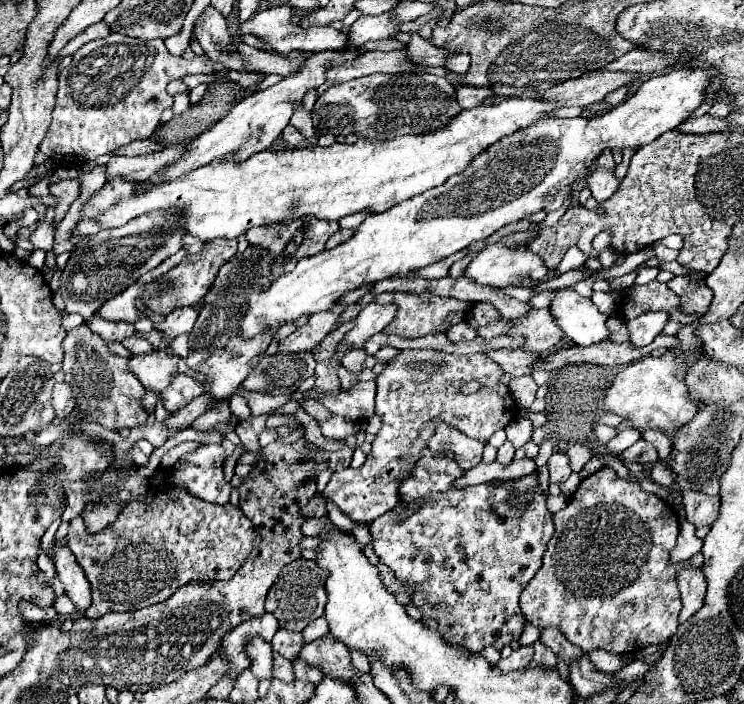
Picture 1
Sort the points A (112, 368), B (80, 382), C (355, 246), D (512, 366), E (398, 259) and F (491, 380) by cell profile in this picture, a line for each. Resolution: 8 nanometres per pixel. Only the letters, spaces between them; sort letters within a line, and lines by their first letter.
A B
C E
D
F

